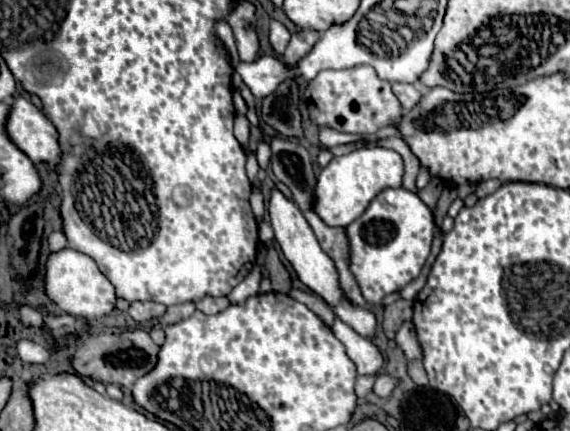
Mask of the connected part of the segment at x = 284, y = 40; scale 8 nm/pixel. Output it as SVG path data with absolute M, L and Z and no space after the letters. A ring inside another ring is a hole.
M271 22L271 30L269 30L269 40L271 46L275 48L277 54L283 54L289 40L291 40L291 32L281 24L281 22Z

